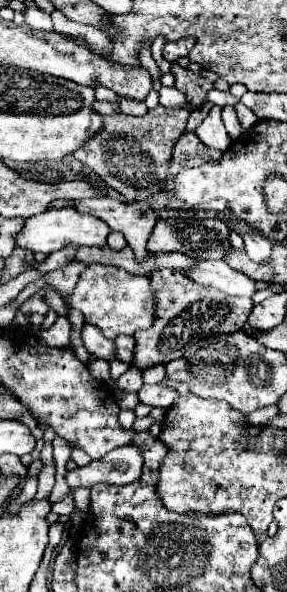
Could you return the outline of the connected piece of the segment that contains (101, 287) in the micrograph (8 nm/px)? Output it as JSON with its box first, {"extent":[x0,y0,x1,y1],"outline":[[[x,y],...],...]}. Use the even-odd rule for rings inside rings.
{"extent":[66,263,154,339],"outline":[[[92,263],[66,297],[70,309],[76,309],[84,315],[84,323],[96,325],[104,337],[116,339],[118,335],[132,335],[138,329],[148,329],[154,321],[154,295],[150,289],[150,279],[144,275],[132,275],[118,267],[106,267]]]}

